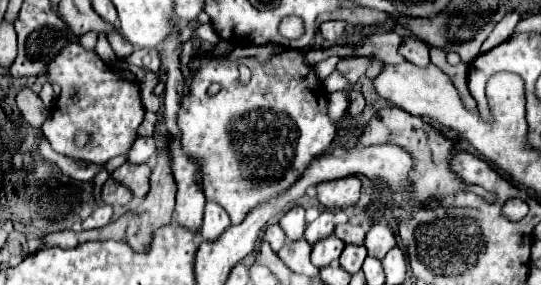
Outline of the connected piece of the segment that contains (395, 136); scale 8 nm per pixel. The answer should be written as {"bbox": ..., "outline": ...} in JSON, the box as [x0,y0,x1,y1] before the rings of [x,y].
{"bbox":[357,105,479,205],"outline":[[[389,105],[381,111],[377,111],[369,123],[363,127],[363,131],[357,135],[357,147],[371,147],[371,145],[397,145],[403,147],[407,153],[411,153],[411,157],[415,159],[415,167],[409,173],[411,185],[413,185],[413,193],[415,193],[415,201],[423,205],[429,205],[427,201],[435,195],[445,195],[449,191],[475,191],[479,189],[479,185],[469,185],[457,181],[457,173],[453,173],[451,169],[451,157],[453,157],[453,141],[447,139],[439,129],[435,129],[433,125],[429,125],[427,121],[423,121],[421,117],[415,117],[395,105]]]}

